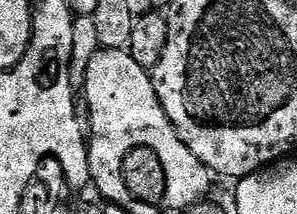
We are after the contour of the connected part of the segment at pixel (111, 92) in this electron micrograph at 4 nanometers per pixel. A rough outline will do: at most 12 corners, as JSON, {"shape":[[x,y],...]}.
{"shape":[[123,48],[89,60],[90,136],[163,130],[148,71]]}

